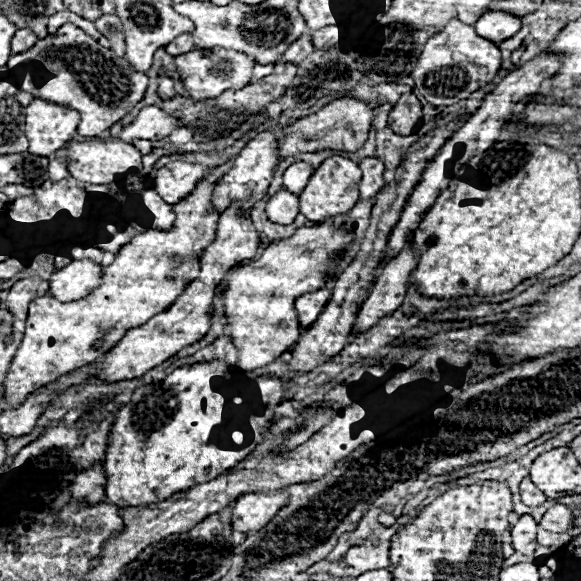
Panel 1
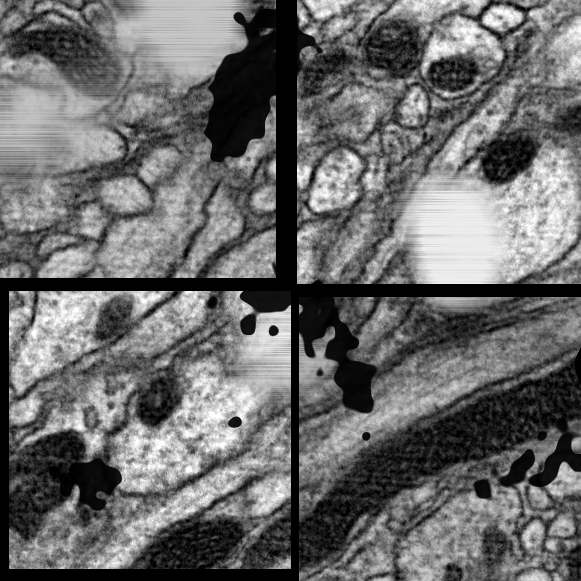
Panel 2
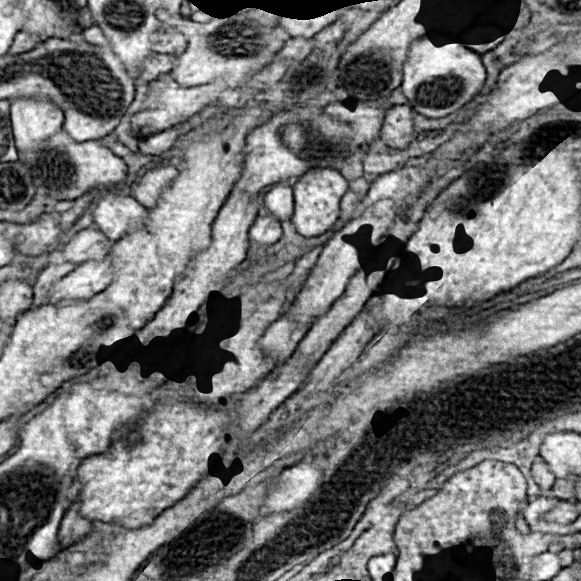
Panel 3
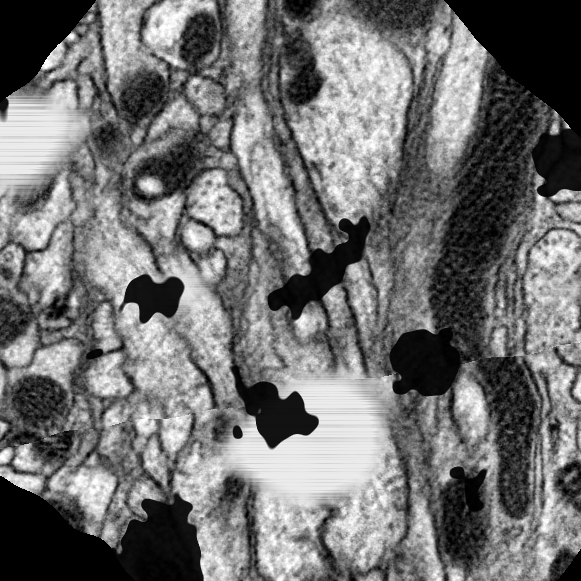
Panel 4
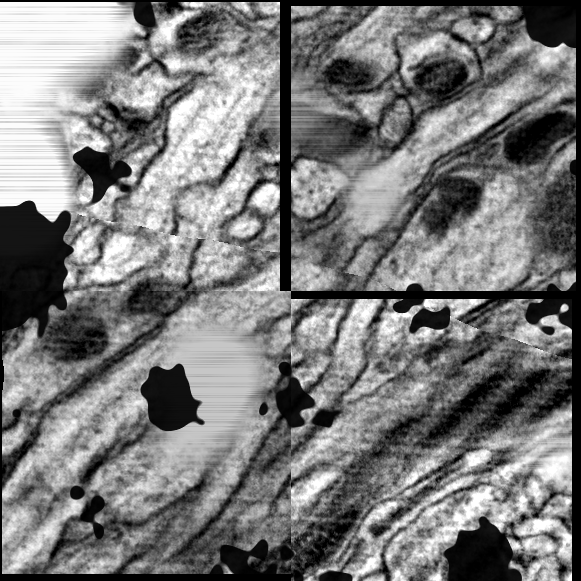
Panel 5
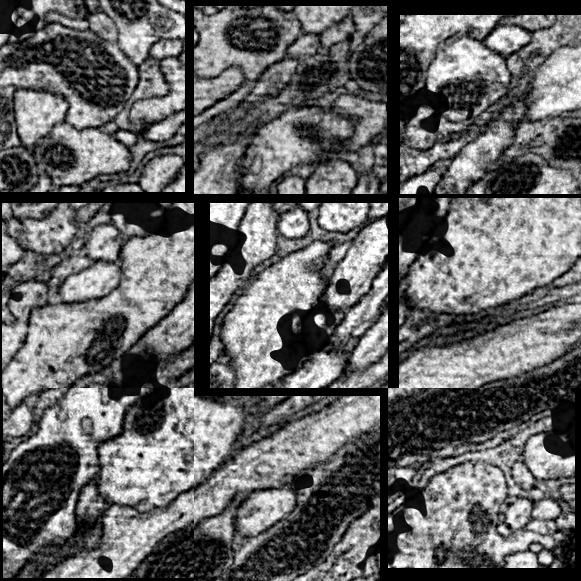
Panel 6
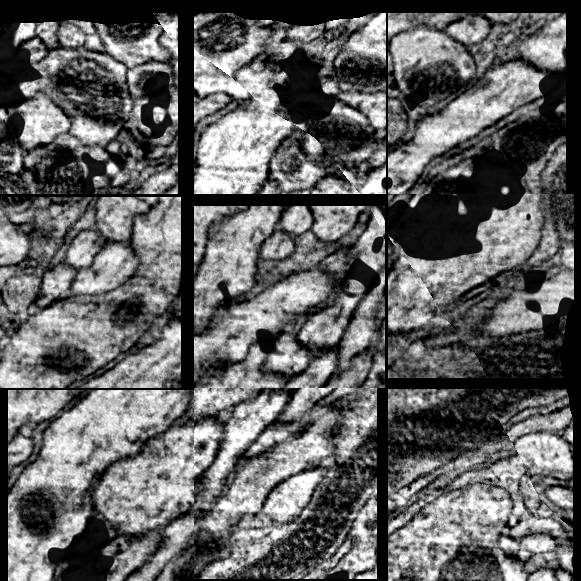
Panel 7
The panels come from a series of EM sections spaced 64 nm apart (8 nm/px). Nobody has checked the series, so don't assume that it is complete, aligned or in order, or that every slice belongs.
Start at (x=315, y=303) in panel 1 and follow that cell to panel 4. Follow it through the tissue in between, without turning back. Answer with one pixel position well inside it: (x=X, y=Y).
(x=308, y=320)

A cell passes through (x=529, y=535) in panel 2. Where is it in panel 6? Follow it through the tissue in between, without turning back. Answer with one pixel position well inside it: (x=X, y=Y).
(x=518, y=515)

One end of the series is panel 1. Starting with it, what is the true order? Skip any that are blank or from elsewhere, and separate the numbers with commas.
1, 2, 6, 3, 4, 7, 5

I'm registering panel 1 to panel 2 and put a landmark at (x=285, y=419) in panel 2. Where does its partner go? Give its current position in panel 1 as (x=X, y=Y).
(x=277, y=432)

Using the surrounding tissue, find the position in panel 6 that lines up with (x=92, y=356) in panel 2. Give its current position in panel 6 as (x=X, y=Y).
(x=85, y=378)

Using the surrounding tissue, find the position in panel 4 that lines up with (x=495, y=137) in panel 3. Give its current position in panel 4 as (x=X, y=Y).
(x=267, y=21)

